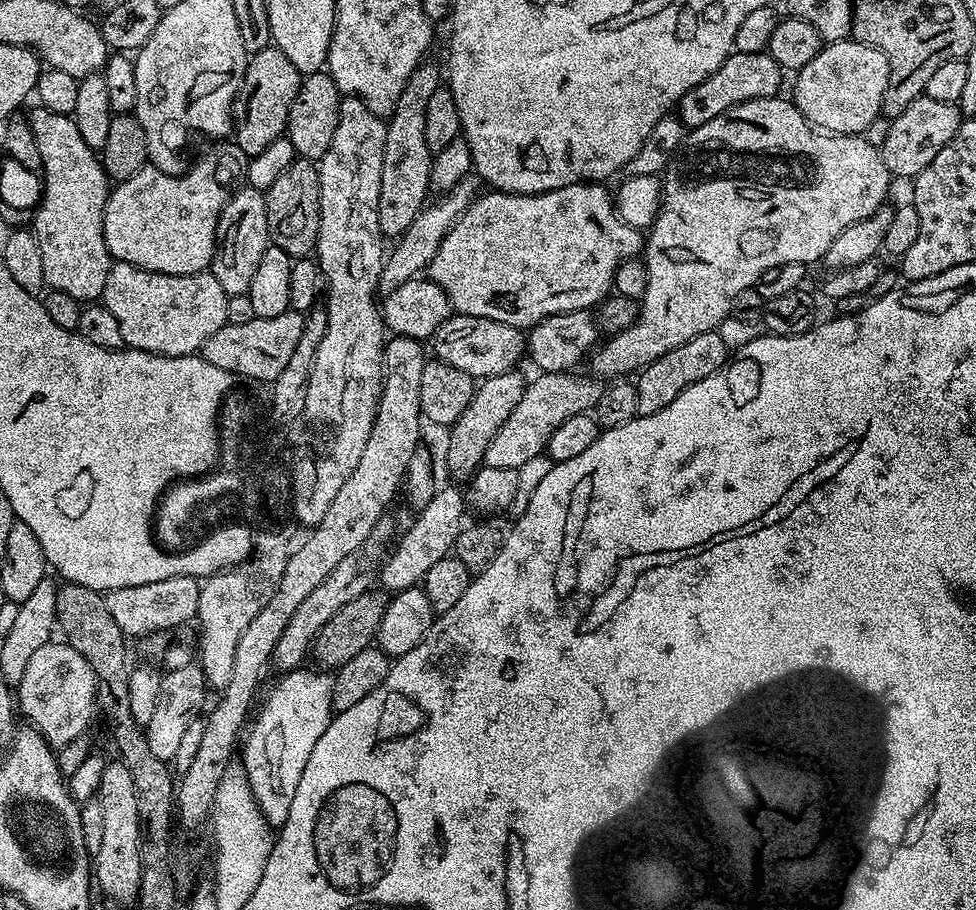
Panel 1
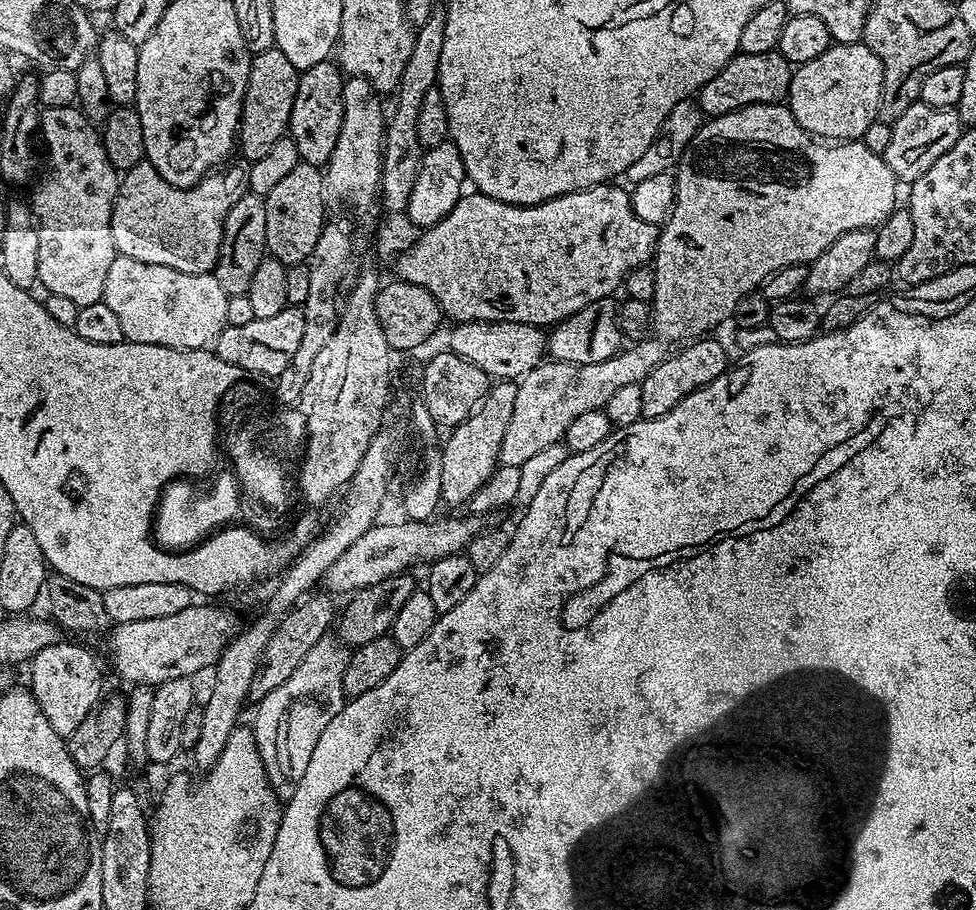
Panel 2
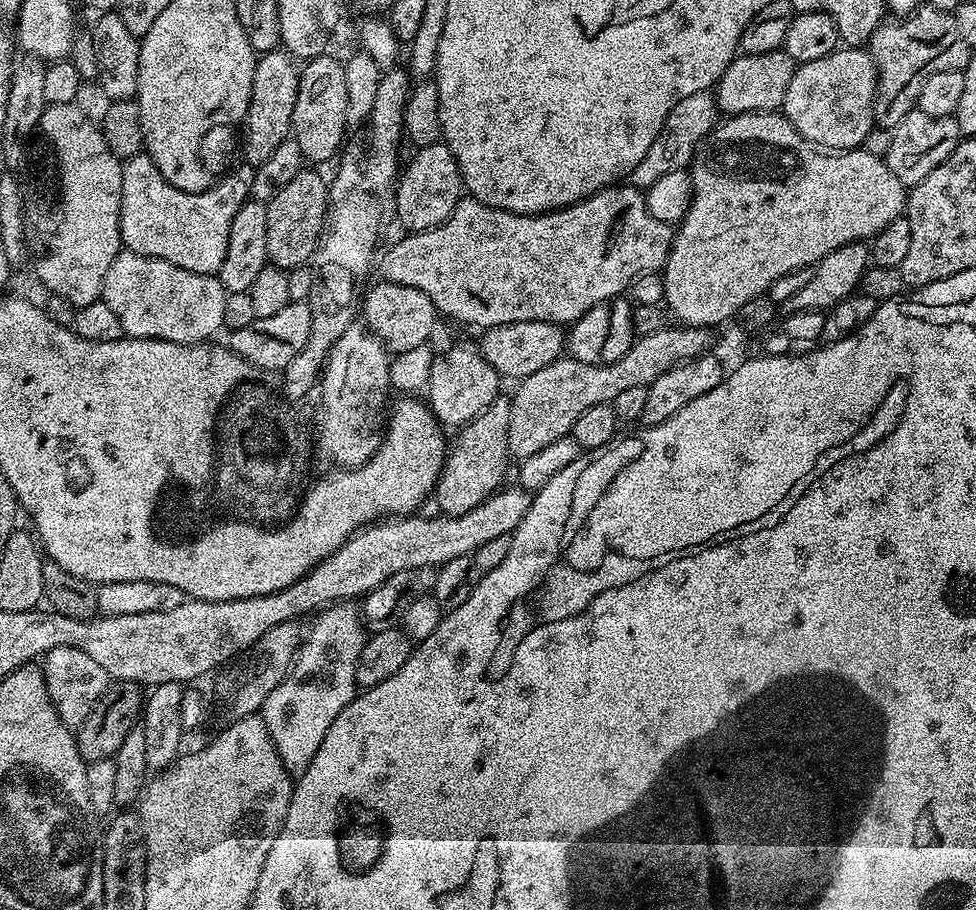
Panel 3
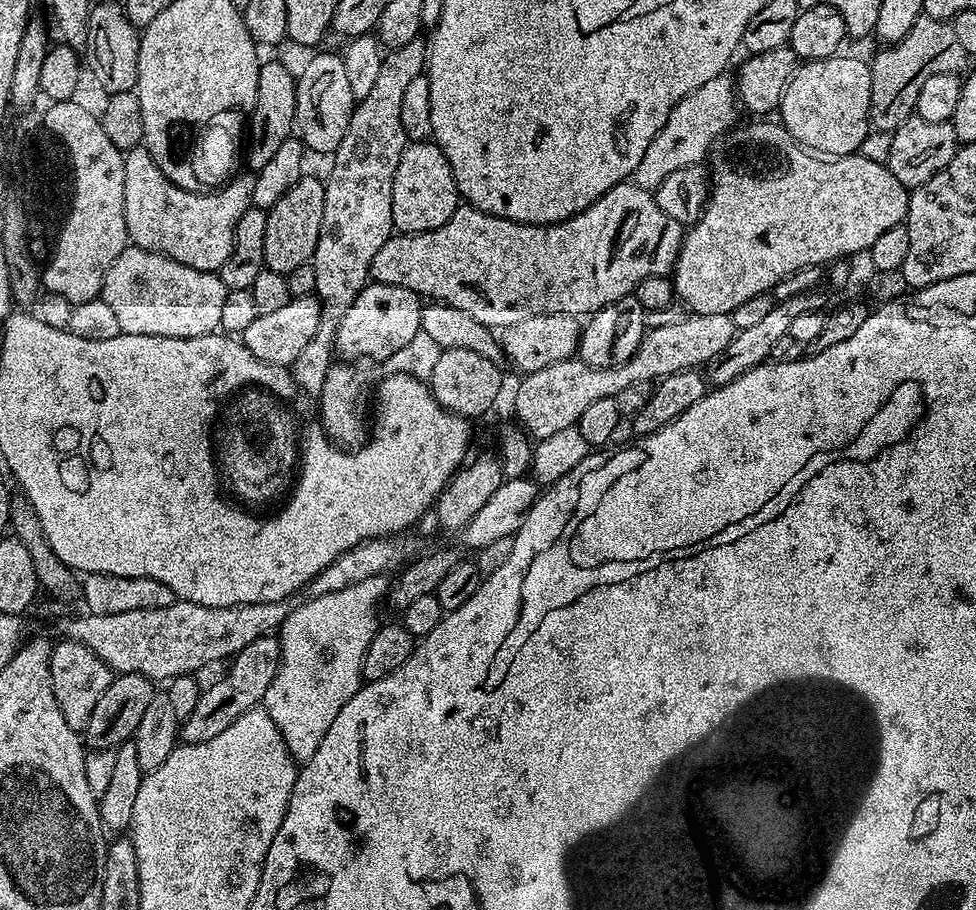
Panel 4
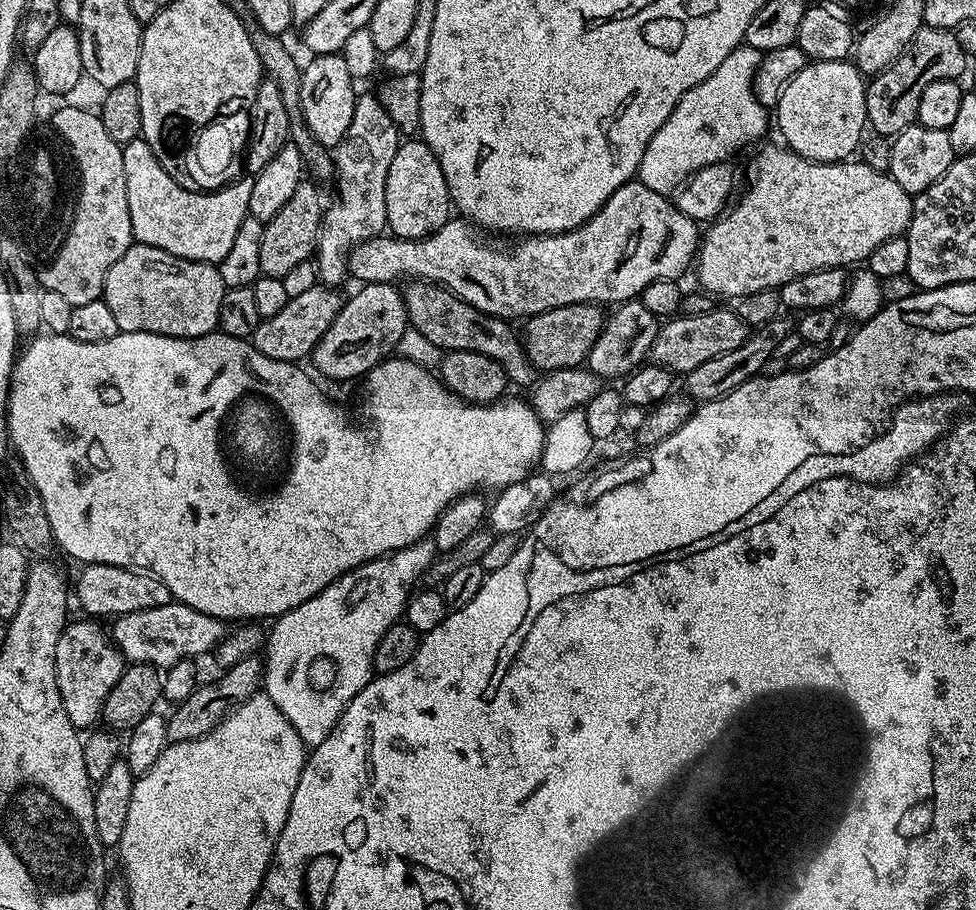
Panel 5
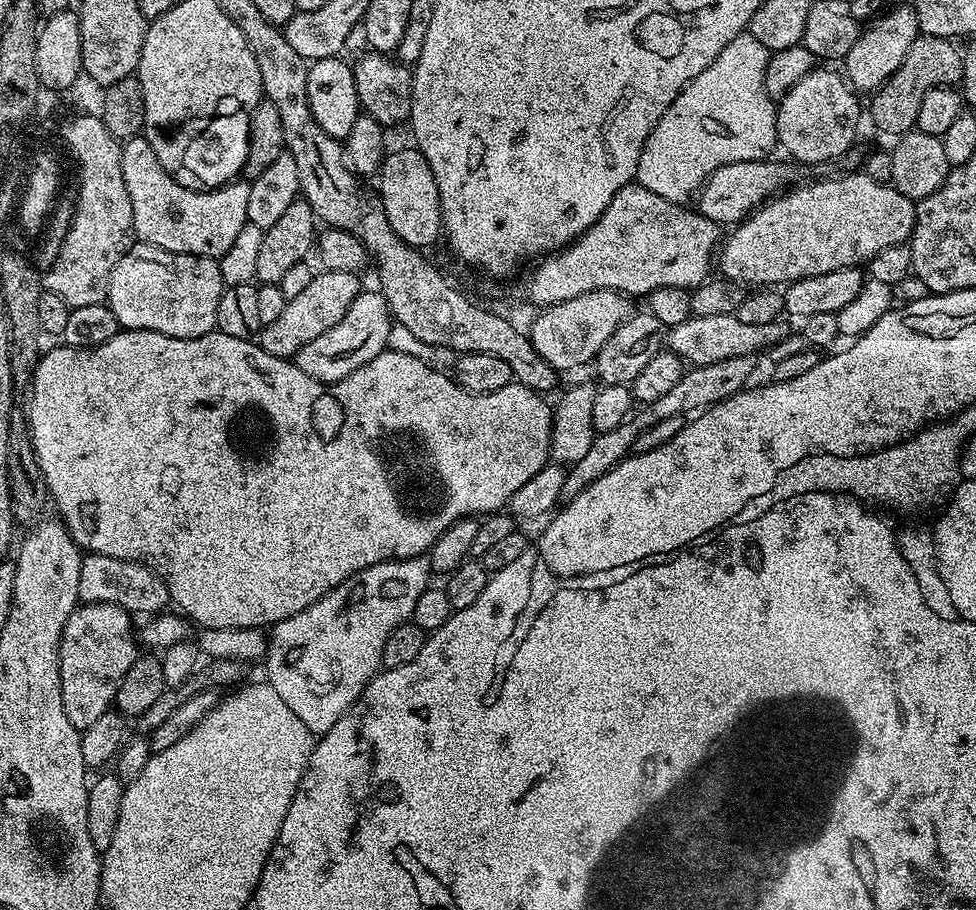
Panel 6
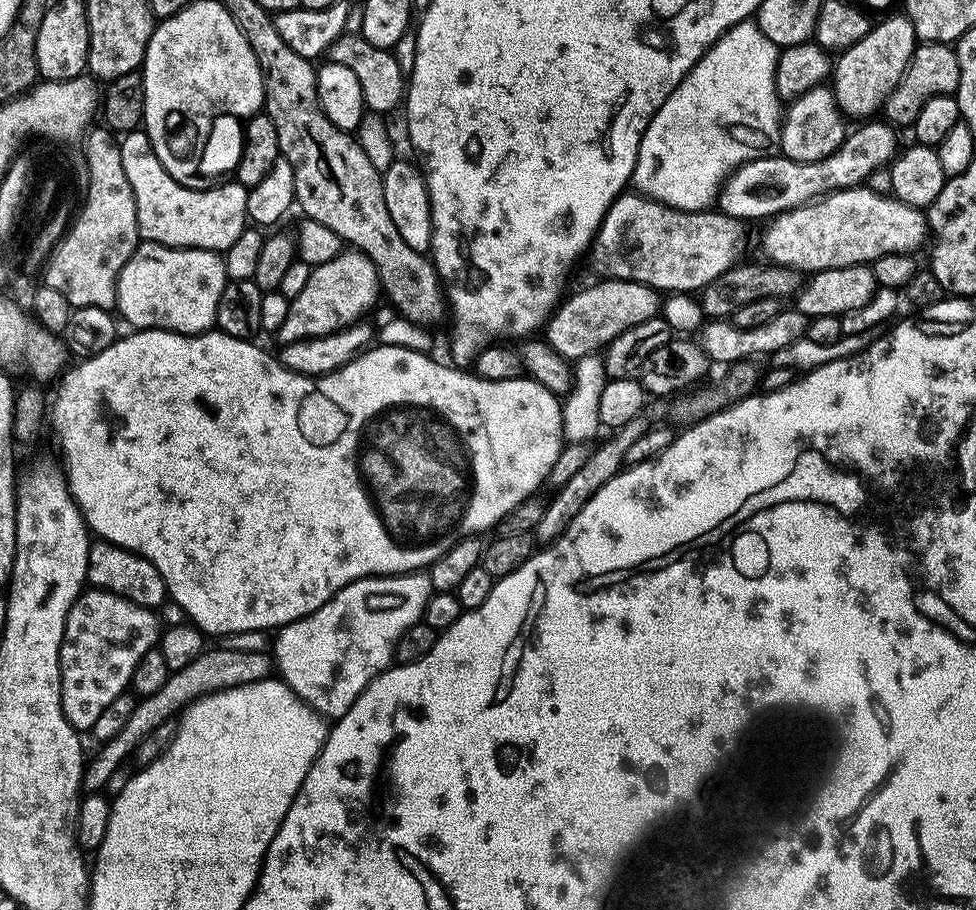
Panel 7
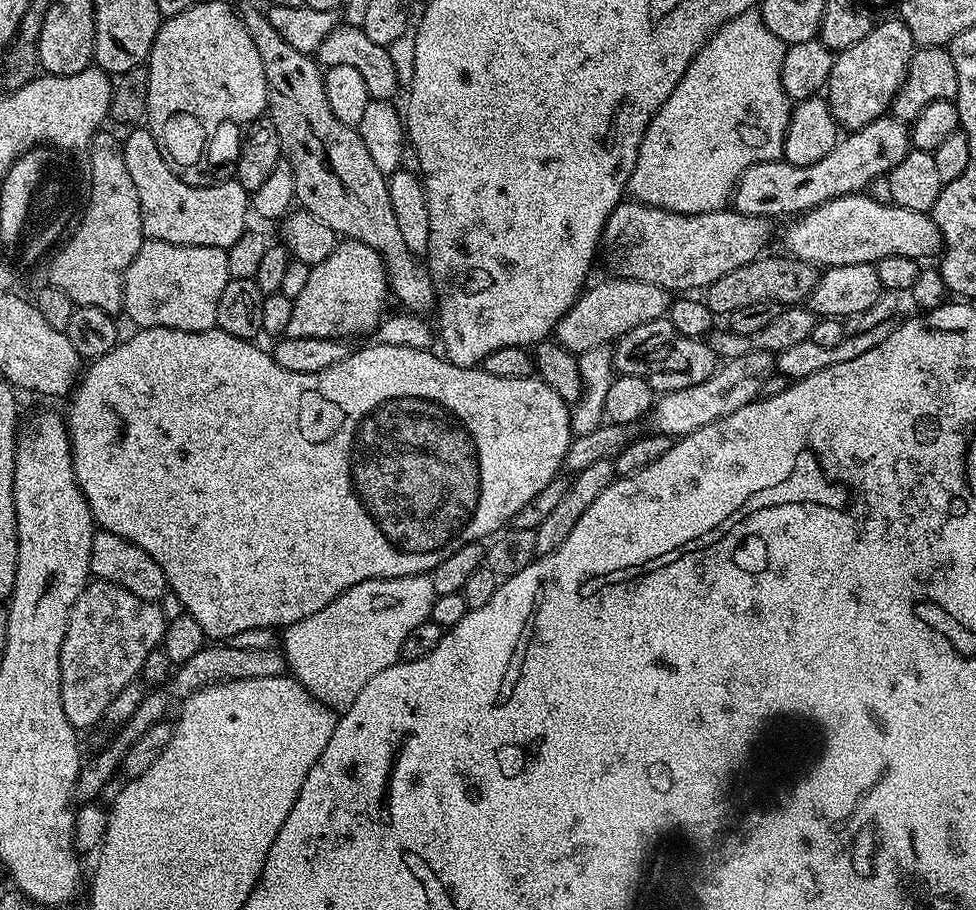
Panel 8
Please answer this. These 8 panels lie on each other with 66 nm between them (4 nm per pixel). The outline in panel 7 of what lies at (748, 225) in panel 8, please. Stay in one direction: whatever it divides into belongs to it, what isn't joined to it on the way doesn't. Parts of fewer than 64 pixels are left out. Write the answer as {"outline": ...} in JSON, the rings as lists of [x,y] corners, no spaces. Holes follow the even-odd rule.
{"outline":[[[628,190],[613,202],[606,218],[600,223],[600,231],[592,241],[590,257],[592,268],[600,278],[613,280],[633,280],[638,284],[645,284],[659,290],[661,293],[691,292],[699,293],[714,278],[726,274],[726,270],[741,263],[744,252],[745,221],[735,220],[719,210],[705,210],[702,212],[687,212],[681,208],[671,208],[642,196],[635,191]]]}

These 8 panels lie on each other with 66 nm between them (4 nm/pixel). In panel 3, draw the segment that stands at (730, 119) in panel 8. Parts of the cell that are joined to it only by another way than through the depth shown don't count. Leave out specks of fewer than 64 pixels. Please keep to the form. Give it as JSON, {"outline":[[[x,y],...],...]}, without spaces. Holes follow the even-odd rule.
{"outline":[[[711,91],[690,94],[690,98],[682,98],[682,102],[678,102],[678,106],[670,110],[650,150],[646,150],[646,158],[642,158],[638,166],[634,166],[630,177],[631,187],[647,190],[650,186],[654,186],[654,182],[658,182],[658,178],[662,178],[662,174],[670,174],[670,170],[679,168],[687,169],[692,163],[692,155],[696,152],[697,146],[716,127],[717,123],[716,98]]]}

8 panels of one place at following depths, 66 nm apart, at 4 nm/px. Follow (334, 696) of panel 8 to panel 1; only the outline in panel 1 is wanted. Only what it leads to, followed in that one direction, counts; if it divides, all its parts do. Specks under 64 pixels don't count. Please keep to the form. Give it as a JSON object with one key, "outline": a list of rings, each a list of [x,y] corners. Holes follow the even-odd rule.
{"outline":[[[297,670],[279,677],[280,681],[269,694],[264,709],[251,723],[248,741],[246,736],[242,744],[242,756],[244,752],[246,760],[242,767],[248,774],[260,813],[273,826],[286,822],[290,802],[294,802],[294,790],[298,790],[302,770],[306,770],[306,762],[310,759],[310,750],[314,750],[314,742],[326,734],[326,726],[334,715],[332,676],[324,670],[304,671]]]}

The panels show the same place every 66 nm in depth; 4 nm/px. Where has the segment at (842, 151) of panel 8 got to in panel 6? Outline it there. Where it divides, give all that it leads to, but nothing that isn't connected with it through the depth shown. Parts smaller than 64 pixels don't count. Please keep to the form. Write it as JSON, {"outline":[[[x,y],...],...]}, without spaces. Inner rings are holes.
{"outline":[[[765,158],[714,168],[704,183],[699,185],[699,212],[721,226],[735,226],[741,220],[747,220],[761,204],[781,195],[793,183],[791,180],[796,172],[791,168],[793,165],[788,164],[775,164],[772,158]]]}

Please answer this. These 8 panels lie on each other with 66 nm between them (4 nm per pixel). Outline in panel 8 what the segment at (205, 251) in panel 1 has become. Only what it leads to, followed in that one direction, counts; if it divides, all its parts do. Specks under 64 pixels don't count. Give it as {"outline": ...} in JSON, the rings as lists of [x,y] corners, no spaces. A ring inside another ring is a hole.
{"outline":[[[136,126],[122,143],[126,154],[126,170],[130,170],[130,178],[134,181],[134,190],[138,190],[138,202],[142,214],[144,234],[150,240],[165,240],[171,244],[189,244],[190,246],[214,246],[228,249],[246,230],[244,224],[250,220],[250,193],[235,178],[228,178],[221,184],[205,183],[203,188],[194,186],[187,179],[183,180],[174,171],[173,165],[165,160],[158,150],[158,142],[152,137],[151,131],[144,126]]]}

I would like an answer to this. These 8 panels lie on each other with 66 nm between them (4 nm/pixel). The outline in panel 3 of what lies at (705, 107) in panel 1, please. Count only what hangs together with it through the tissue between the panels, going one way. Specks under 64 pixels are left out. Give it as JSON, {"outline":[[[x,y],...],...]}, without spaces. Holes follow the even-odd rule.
{"outline":[[[784,51],[766,54],[738,54],[726,66],[722,78],[716,84],[714,95],[721,113],[737,116],[743,112],[775,112],[783,109],[786,90],[790,90],[790,78],[794,78],[798,65]]]}

